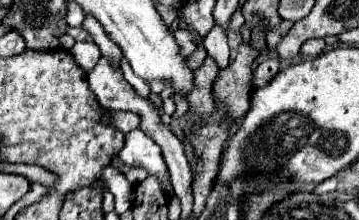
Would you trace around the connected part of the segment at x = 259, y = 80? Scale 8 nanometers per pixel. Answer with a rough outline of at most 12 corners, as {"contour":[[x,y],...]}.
{"contour":[[268,58],[252,75],[257,87],[265,86],[280,70],[278,59]]}

